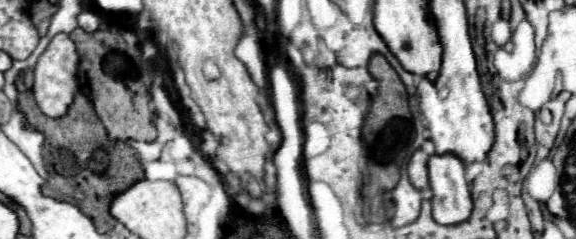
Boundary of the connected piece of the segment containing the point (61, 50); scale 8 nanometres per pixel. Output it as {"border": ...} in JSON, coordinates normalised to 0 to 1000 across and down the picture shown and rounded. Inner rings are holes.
{"border":[[[95,146],[82,213],[64,255],[59,289],[57,372],[54,372],[68,456],[82,490],[113,481],[116,448],[127,431],[127,406],[134,389],[134,272],[137,272],[137,238],[130,213],[130,180],[120,163],[120,146]]]}

